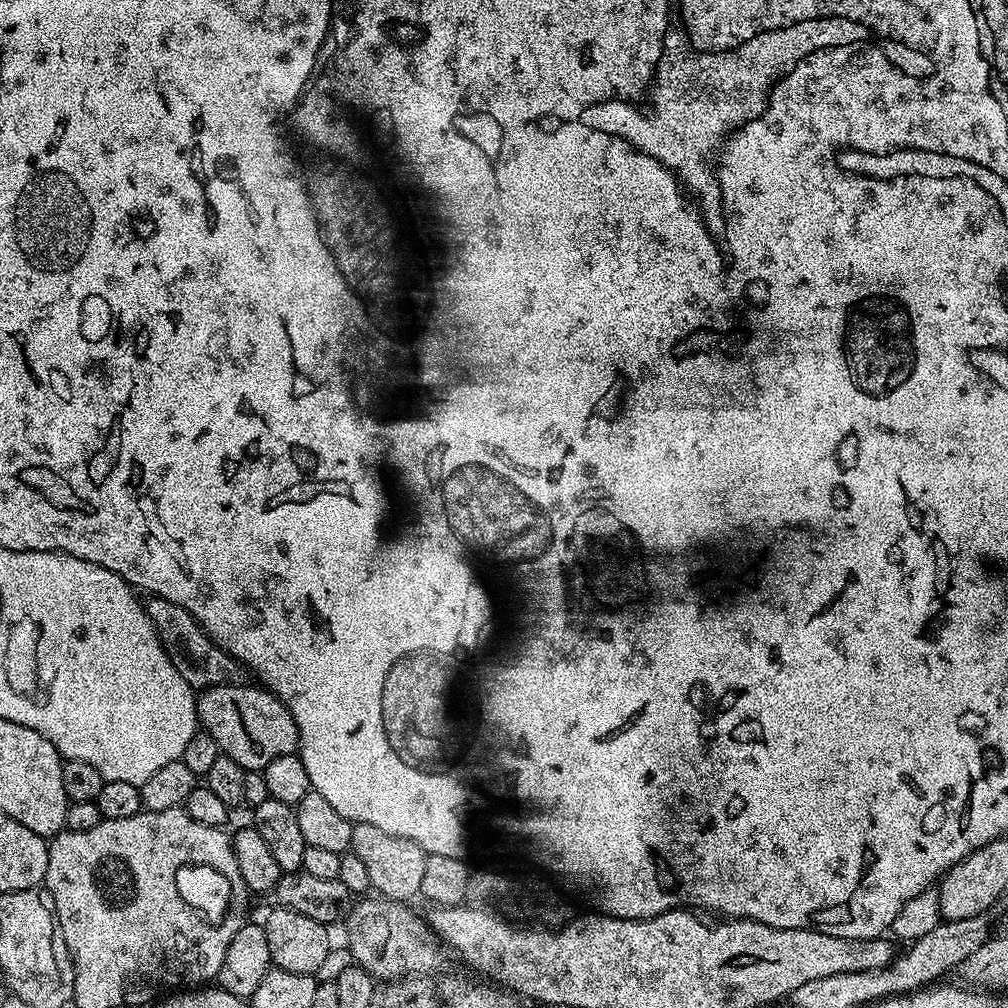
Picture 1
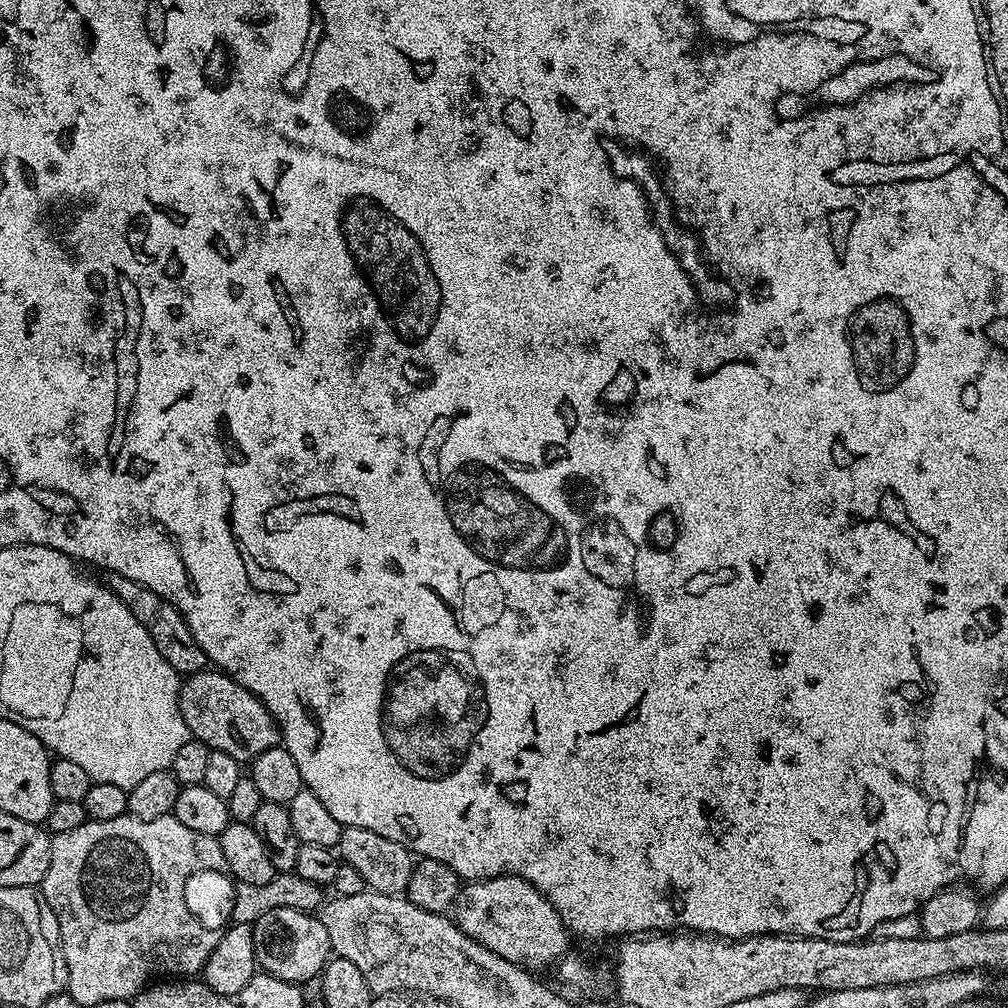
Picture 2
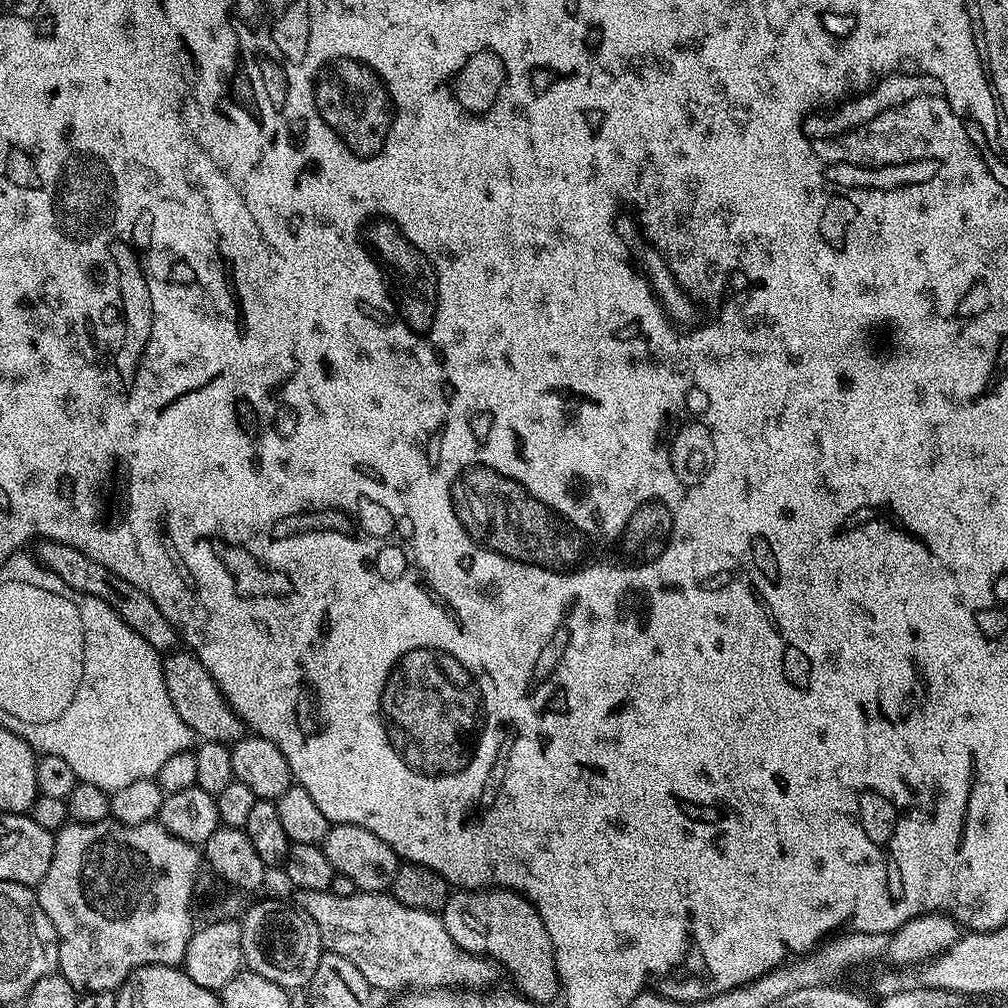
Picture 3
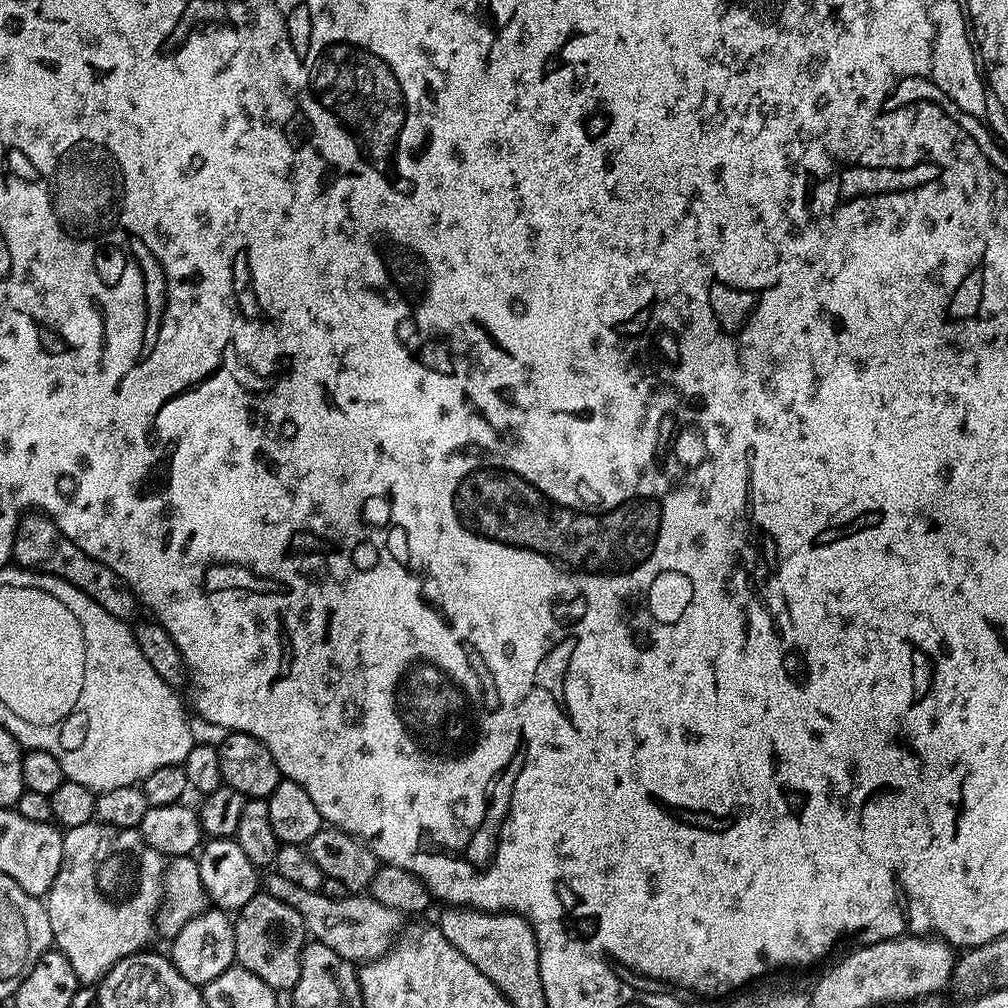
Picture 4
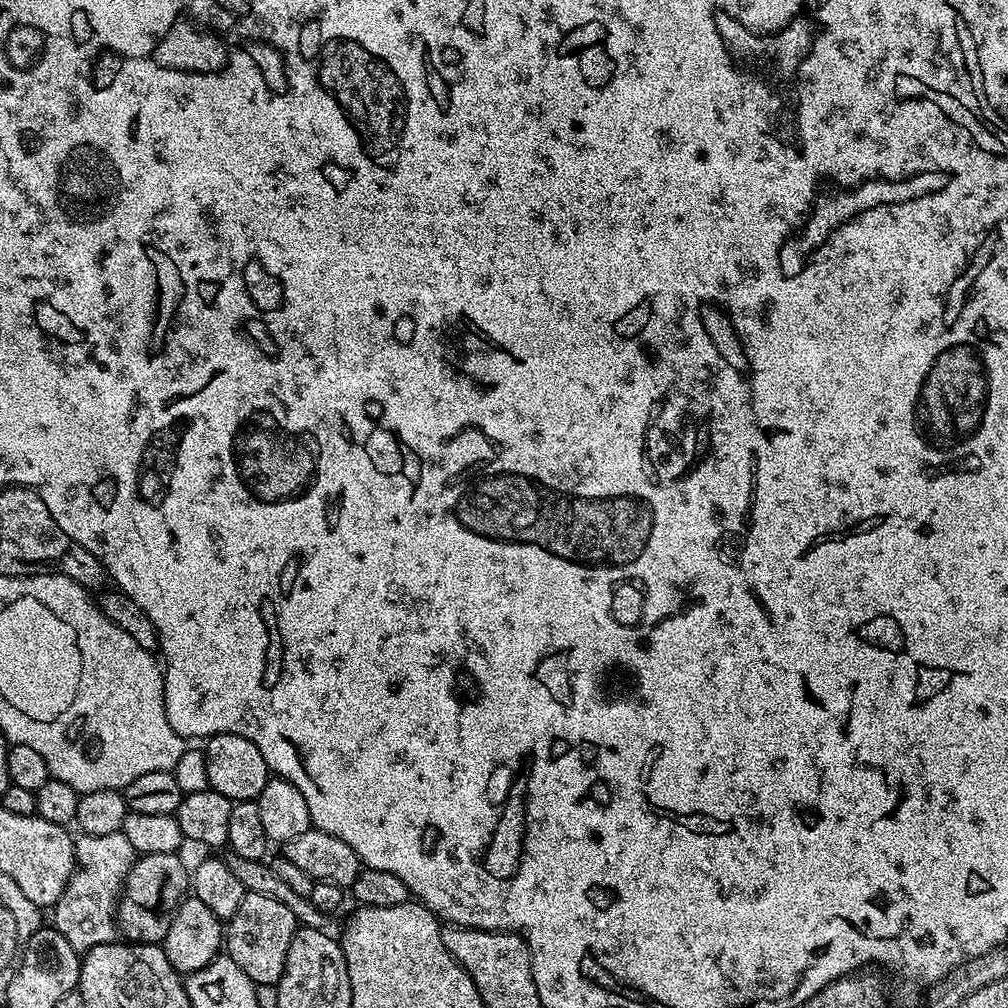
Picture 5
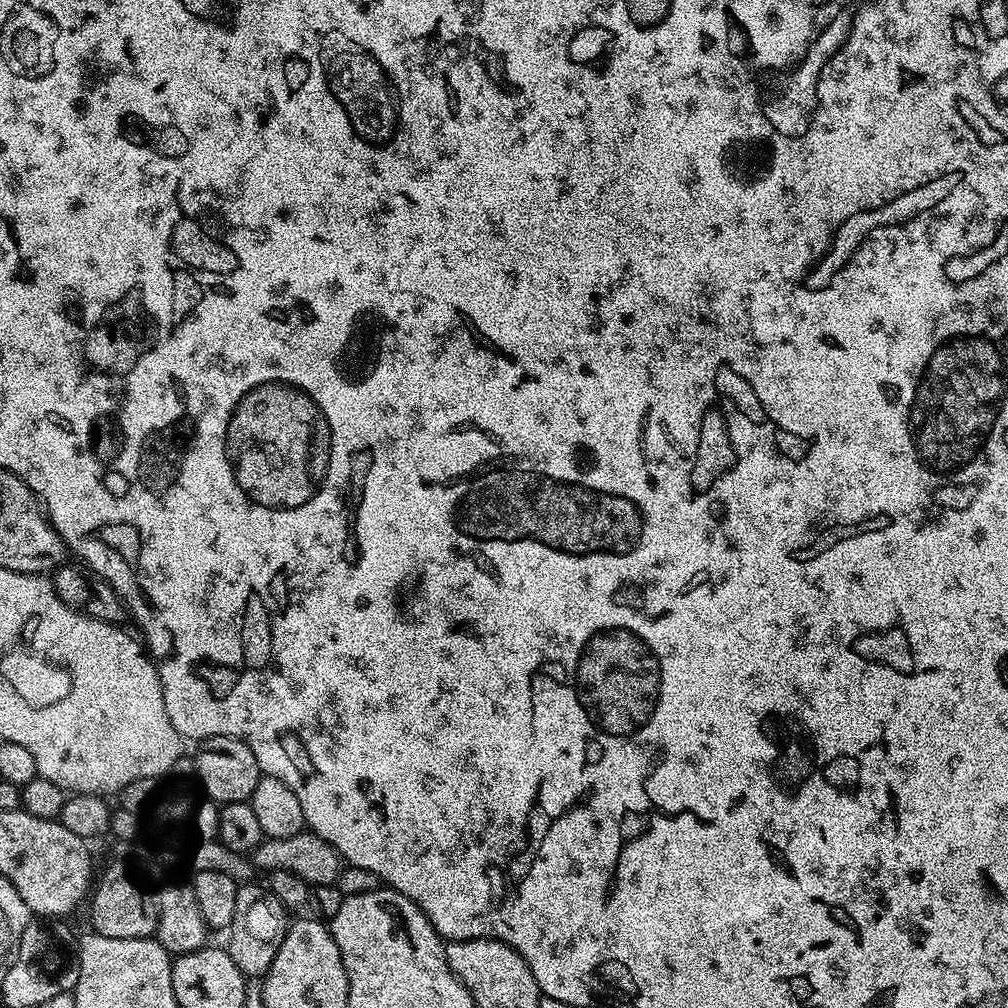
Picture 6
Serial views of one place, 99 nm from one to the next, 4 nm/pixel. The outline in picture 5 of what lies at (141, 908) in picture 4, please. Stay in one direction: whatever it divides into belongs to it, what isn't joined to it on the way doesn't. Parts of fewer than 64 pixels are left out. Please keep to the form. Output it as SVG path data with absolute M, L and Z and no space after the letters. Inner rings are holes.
M123 831L97 836L81 835L75 841L76 865L70 882L51 909L51 923L74 946L78 953L89 952L94 946L113 943L117 939L116 905L132 867L136 865L138 853L130 846Z

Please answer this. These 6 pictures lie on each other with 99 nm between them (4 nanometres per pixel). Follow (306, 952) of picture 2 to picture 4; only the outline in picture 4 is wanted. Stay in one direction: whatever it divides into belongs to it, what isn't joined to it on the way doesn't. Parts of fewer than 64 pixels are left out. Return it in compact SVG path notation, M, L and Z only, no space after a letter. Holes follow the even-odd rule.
M257 894L235 913L234 950L235 963L258 974L266 986L292 989L300 973L300 953L304 951L306 931L297 910L267 894Z

